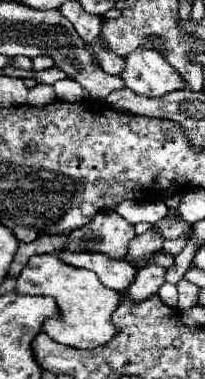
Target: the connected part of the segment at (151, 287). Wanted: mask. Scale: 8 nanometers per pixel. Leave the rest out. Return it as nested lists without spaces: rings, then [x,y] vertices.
[[[147,265],[147,267],[141,267],[137,277],[135,277],[135,283],[129,287],[127,295],[131,301],[145,301],[149,297],[153,297],[155,293],[159,293],[159,287],[165,283],[166,269],[165,267],[157,267],[157,265]]]

